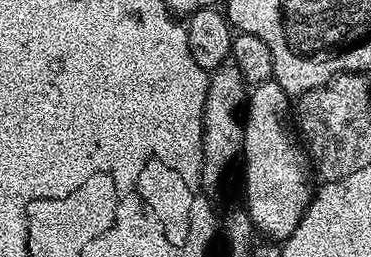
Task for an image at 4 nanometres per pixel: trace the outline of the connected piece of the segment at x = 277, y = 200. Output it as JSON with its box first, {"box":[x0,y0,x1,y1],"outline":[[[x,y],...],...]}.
{"box":[241,81,312,241],"outline":[[[273,81],[259,83],[249,92],[248,106],[244,111],[244,130],[242,133],[242,154],[241,158],[246,159],[246,200],[244,206],[250,212],[250,219],[254,223],[255,232],[261,233],[262,231],[267,240],[270,241],[284,241],[296,229],[296,225],[300,225],[300,221],[304,217],[304,213],[308,209],[310,200],[312,198],[312,186],[310,187],[310,171],[312,175],[312,163],[308,158],[307,152],[300,146],[299,140],[294,140],[295,132],[292,130],[292,99],[291,96],[286,94],[284,89],[280,89],[280,85]]]}

